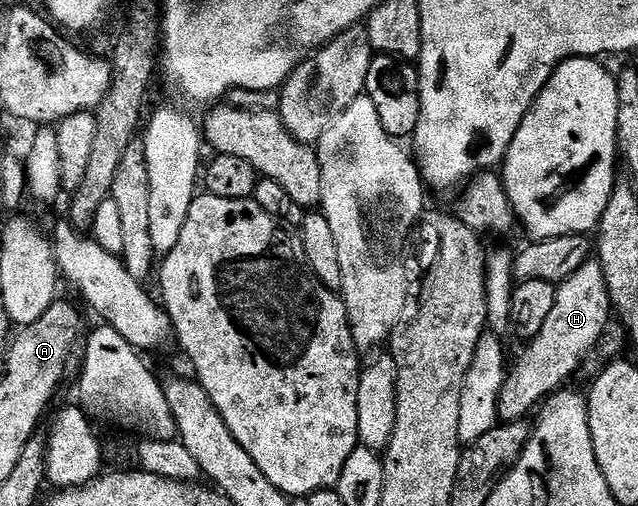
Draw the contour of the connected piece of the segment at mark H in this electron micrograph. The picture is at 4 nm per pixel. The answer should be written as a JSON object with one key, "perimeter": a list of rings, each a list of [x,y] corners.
{"perimeter":[[[597,259],[587,260],[584,266],[580,266],[580,270],[576,270],[576,274],[572,274],[572,278],[568,278],[564,283],[557,285],[557,289],[556,302],[548,314],[548,319],[544,321],[540,334],[536,334],[536,338],[525,345],[526,353],[519,358],[518,365],[515,368],[513,365],[512,371],[507,375],[506,383],[498,398],[499,421],[509,422],[527,419],[531,415],[529,412],[534,407],[535,411],[547,397],[559,391],[565,385],[562,383],[585,362],[586,355],[597,346],[598,339],[606,332],[606,323],[609,322],[610,316],[612,320],[608,286],[604,282],[602,265],[598,263]]]}

